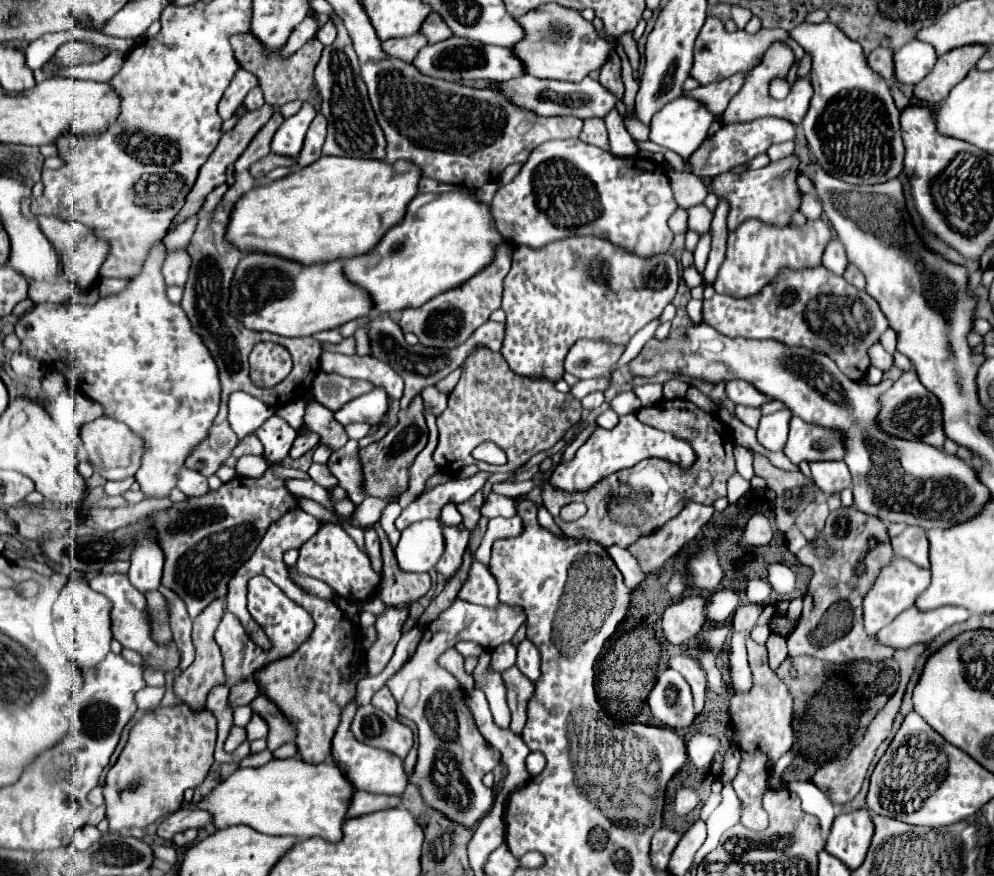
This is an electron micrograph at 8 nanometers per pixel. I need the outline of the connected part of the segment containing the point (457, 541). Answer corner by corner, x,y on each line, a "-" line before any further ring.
443,525
443,539
445,539
445,551
441,555
441,559
437,561
437,573
445,575
447,579
459,569
461,561
463,561
463,553
467,549
467,537
469,531
467,529
459,529
459,527
449,527

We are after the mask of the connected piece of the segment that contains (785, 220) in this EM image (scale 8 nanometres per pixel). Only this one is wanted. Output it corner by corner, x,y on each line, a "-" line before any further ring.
793,153
757,171
743,171
743,173
729,171
725,175
717,175
717,179
711,179
711,185
707,185
707,191
715,193
719,199
725,199
729,203
729,215
727,215
729,231
735,231
747,219
759,219
767,225
785,227
791,225
791,215
799,209
801,203
797,173
799,173
799,157

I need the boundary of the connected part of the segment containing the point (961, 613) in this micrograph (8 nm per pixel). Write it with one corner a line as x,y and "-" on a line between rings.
917,607
905,609
897,615
887,627
883,627
875,639
881,645
893,649
905,649
915,643
929,643
947,627
961,623
969,617
969,611
963,607
939,607
931,611
919,611

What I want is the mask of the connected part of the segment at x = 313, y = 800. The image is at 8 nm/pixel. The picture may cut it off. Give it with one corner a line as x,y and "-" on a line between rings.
289,757
271,759
257,769
237,769
207,797
189,807
207,811
217,829
247,825
265,835
291,835
297,839
321,837
325,841
337,841
341,839
341,825
351,795
353,787
349,787
349,781
333,761
313,765

